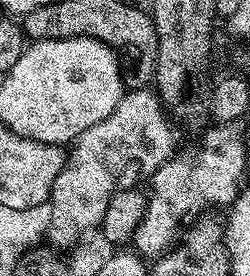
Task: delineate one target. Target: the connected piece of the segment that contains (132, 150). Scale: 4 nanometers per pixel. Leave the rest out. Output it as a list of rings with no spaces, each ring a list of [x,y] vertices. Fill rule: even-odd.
[[[131,89],[123,94],[117,109],[105,117],[105,121],[97,121],[85,133],[81,133],[69,151],[69,158],[64,162],[61,173],[57,173],[57,181],[53,181],[51,190],[49,225],[45,236],[46,242],[56,249],[70,249],[75,246],[88,231],[94,231],[102,224],[105,209],[116,190],[115,167],[123,167],[130,159],[159,159],[166,161],[180,150],[179,135],[171,131],[171,123],[167,120],[168,108],[158,94],[151,89]]]

